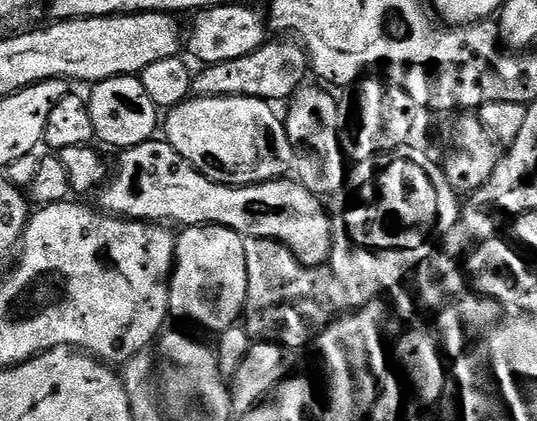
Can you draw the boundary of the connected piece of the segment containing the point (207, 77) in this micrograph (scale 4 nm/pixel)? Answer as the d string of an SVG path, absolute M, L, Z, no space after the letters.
M272 38L261 48L254 50L254 54L246 54L242 58L234 58L230 62L221 64L210 64L199 69L192 77L192 92L196 96L249 96L269 102L276 100L287 101L296 95L296 92L305 83L304 75L310 72L308 53L304 51L303 44L292 38Z

